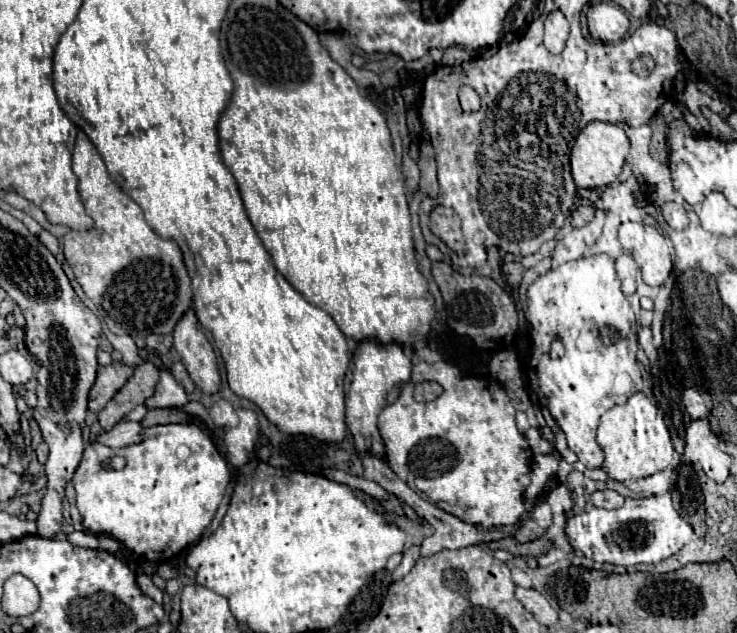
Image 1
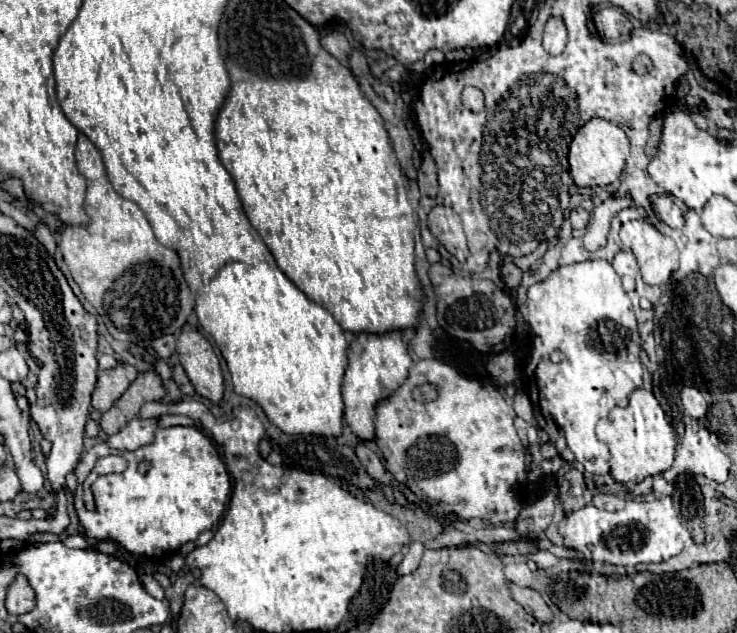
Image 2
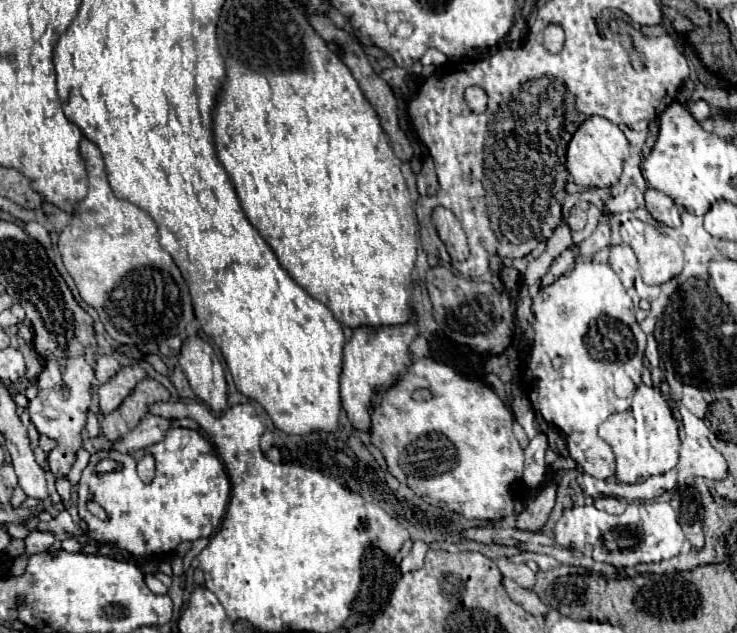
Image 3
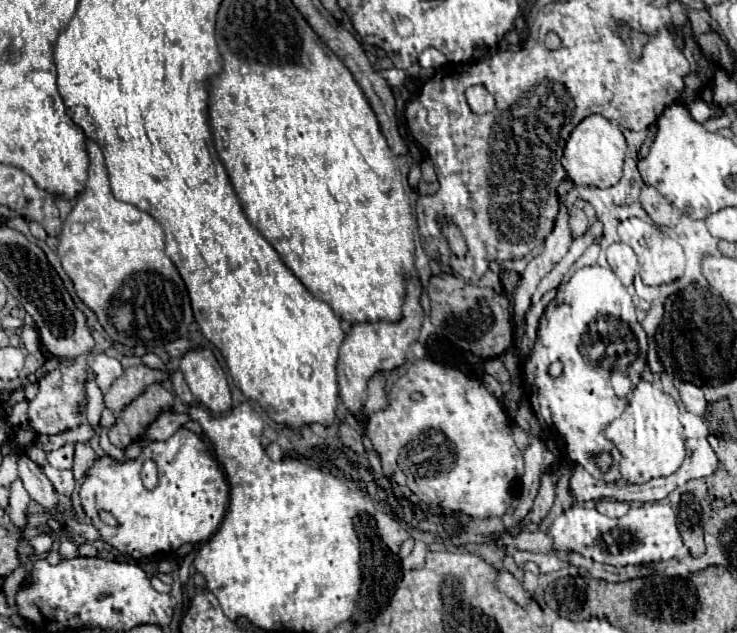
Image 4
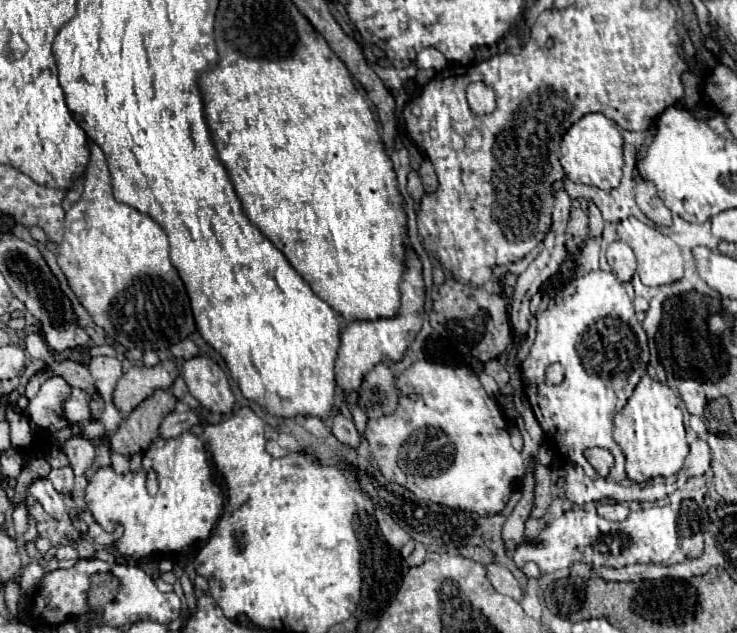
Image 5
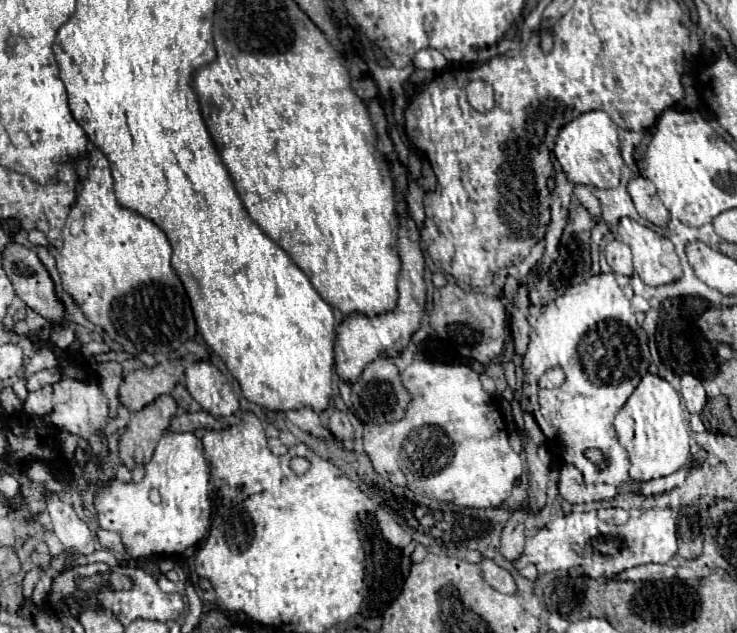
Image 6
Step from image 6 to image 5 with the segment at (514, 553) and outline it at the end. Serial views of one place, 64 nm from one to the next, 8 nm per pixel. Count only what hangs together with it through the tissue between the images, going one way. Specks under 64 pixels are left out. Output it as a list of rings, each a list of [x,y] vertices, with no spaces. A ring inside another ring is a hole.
[[[532,462],[530,468],[526,472],[526,480],[524,480],[524,492],[522,498],[518,502],[518,506],[512,510],[512,514],[506,518],[504,526],[502,526],[502,540],[506,546],[506,552],[516,550],[524,540],[524,522],[530,516],[530,508],[532,508],[532,490],[534,490],[534,478],[532,478]]]

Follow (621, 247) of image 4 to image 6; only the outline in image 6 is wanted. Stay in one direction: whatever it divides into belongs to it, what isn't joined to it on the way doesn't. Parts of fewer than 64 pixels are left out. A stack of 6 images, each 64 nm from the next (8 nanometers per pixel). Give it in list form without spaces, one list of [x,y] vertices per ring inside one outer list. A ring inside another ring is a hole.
[[[618,234],[615,240],[608,242],[608,246],[604,248],[604,254],[606,254],[606,260],[608,260],[610,268],[616,274],[624,274],[624,276],[636,274],[634,272],[634,256],[632,256],[632,250],[620,240],[620,234]]]

